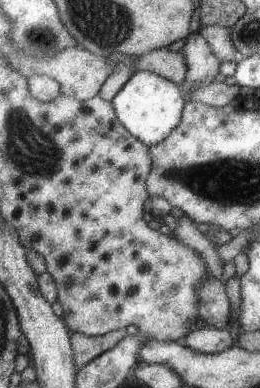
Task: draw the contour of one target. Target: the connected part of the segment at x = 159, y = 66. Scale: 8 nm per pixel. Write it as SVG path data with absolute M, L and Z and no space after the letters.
M168 47L157 48L145 55L136 57L134 66L136 66L136 71L150 70L150 72L156 72L178 85L186 81L186 75L189 72L185 53L182 52L182 49L172 52Z

